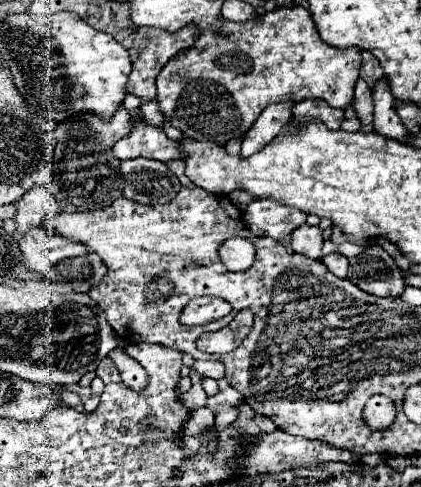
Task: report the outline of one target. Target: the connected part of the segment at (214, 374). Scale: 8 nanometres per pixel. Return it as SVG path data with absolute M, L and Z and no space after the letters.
M196 360L194 364L194 370L206 378L214 378L214 380L220 380L224 378L224 364L220 360Z

